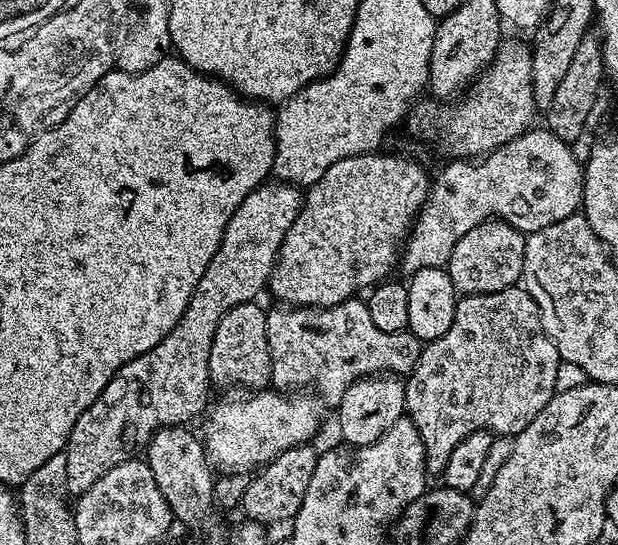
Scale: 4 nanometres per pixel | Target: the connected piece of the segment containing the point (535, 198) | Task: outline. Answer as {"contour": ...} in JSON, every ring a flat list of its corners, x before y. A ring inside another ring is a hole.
{"contour":[[529,128,524,133,518,135,514,140,510,140,506,144,499,146,497,150,491,150,489,154,485,154,479,160,452,160,449,161,449,166,441,172,440,175,431,179,428,188,428,199,424,202,424,207,421,208,420,213,414,219,414,225,410,231,410,237,406,242,406,251,413,258,416,270,422,268,434,268,439,266,441,268,447,267,450,260,450,252,454,252,454,244,458,244,458,240,462,240,462,236,466,236,466,232,470,232,470,228,474,228,478,224,489,220,499,220,508,222,515,230,520,231,521,234,527,236,538,232,542,228,550,228,550,224,558,224,558,220,566,220,566,216,577,213,584,204,584,168,581,159,576,159,576,154,569,143,564,142,558,136,554,136,547,128]]}

